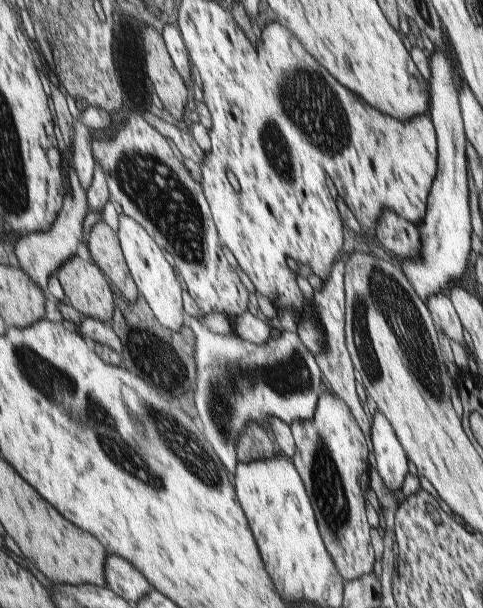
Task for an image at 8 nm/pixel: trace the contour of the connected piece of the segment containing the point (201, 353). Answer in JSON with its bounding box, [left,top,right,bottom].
[188,317,322,473]

